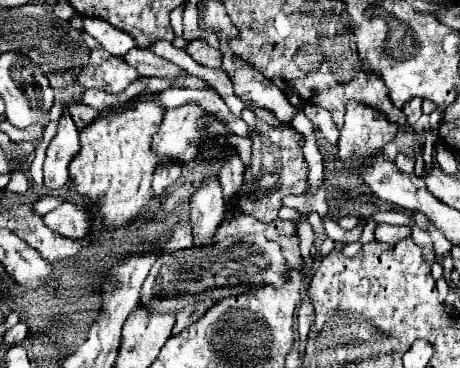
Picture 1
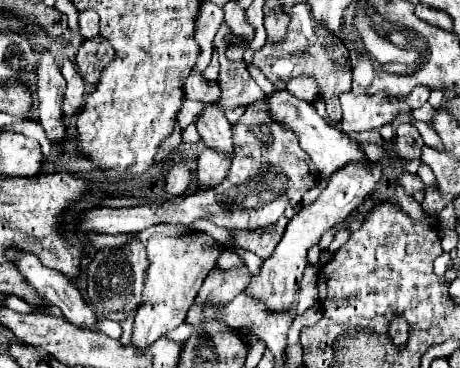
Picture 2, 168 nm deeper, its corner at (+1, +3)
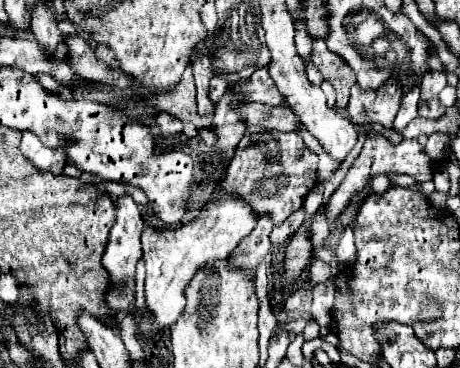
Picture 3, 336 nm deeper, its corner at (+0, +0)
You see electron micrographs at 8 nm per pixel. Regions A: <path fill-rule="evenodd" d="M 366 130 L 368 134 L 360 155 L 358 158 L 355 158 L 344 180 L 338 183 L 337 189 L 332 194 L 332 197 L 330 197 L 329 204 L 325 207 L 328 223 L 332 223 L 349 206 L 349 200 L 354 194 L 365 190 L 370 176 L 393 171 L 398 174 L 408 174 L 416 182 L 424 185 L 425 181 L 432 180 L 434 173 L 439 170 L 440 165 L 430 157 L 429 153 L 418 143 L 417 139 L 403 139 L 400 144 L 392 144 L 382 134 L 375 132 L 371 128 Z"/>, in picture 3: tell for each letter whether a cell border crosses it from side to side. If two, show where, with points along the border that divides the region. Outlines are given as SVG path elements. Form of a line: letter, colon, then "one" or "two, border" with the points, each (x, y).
A: one

